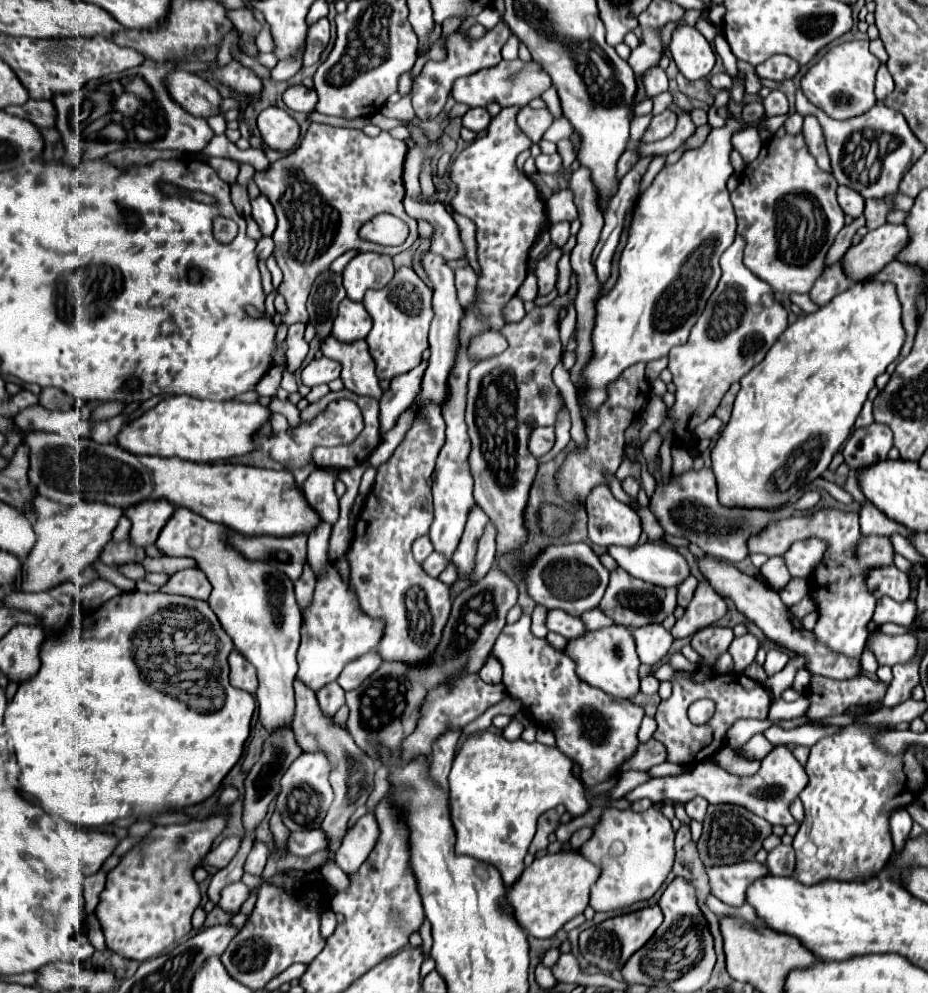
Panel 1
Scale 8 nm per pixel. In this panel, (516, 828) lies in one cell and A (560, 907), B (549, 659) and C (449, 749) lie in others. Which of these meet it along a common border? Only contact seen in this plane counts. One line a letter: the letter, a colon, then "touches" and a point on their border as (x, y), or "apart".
A: touches (518, 878)
B: touches (564, 754)
C: touches (450, 770)

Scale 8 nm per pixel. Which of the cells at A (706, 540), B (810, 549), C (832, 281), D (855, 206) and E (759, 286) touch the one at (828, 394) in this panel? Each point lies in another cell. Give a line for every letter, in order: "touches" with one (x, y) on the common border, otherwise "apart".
A: touches (741, 506)
B: apart
C: touches (837, 294)
D: apart
E: touches (767, 352)

